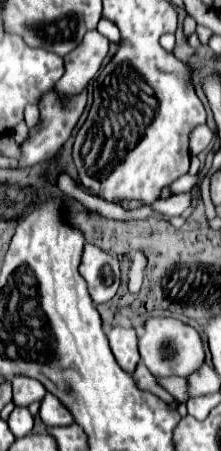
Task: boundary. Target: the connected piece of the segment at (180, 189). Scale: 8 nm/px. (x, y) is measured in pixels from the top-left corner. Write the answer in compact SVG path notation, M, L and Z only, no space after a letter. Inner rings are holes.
M185 174L185 176L181 176L181 178L177 178L175 182L169 184L169 192L171 192L171 196L173 196L173 194L191 192L193 186L195 186L195 182L197 182L197 176L189 176L189 174Z

